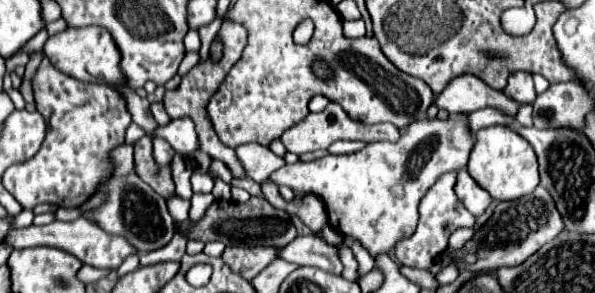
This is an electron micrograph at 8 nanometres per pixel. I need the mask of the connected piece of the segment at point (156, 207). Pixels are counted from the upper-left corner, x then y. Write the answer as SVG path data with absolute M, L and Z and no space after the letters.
M121 144L119 148L115 148L111 152L111 158L115 162L115 172L113 172L111 180L107 180L105 186L99 188L99 190L107 190L109 196L95 212L91 212L91 218L97 220L99 226L103 226L103 230L107 230L109 234L127 238L127 242L133 248L137 248L137 252L141 252L141 254L165 246L175 234L173 218L167 212L165 198L161 198L149 184L145 184L135 174L131 144Z

